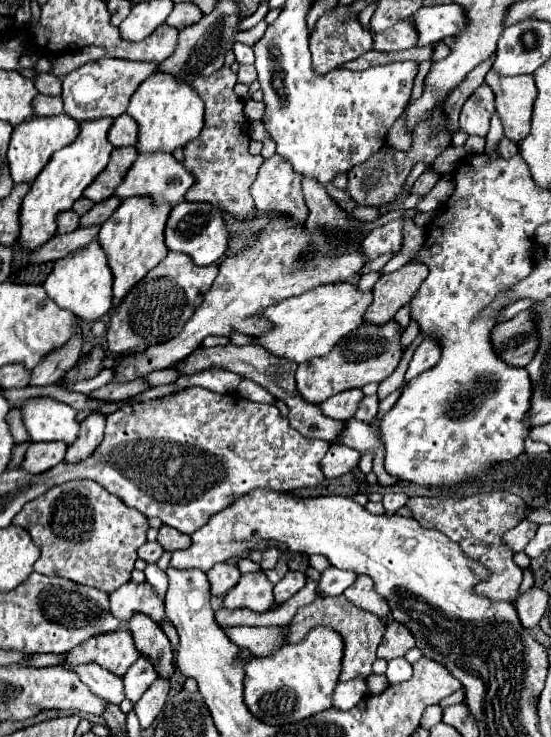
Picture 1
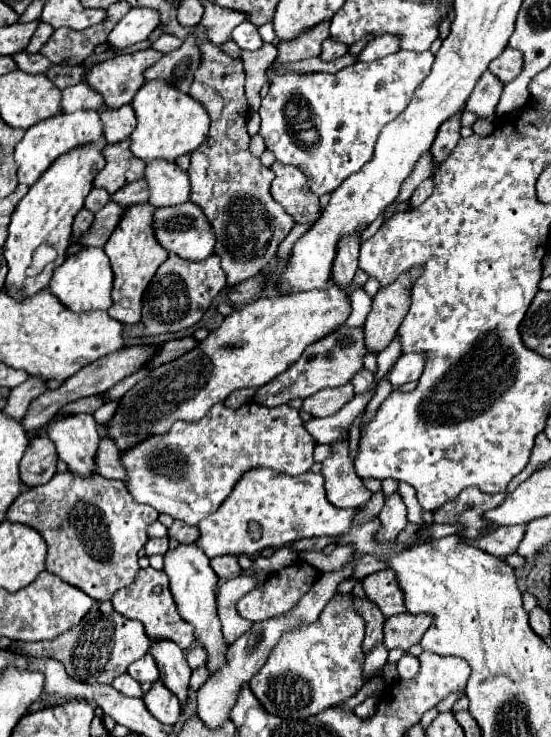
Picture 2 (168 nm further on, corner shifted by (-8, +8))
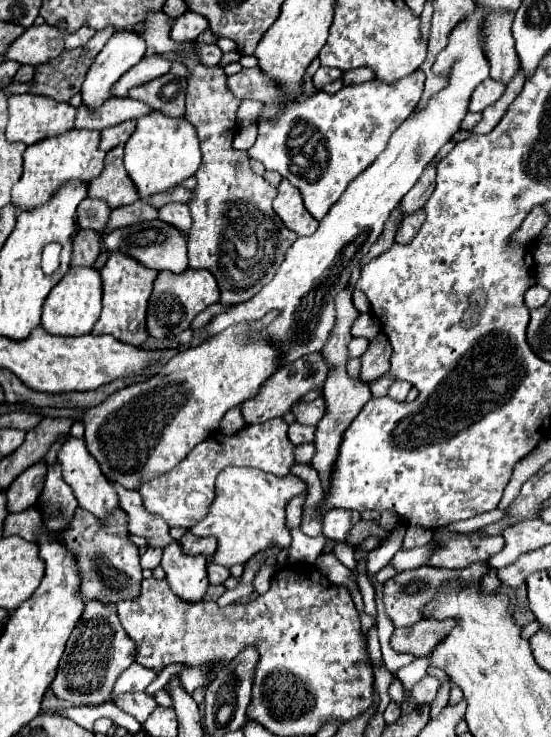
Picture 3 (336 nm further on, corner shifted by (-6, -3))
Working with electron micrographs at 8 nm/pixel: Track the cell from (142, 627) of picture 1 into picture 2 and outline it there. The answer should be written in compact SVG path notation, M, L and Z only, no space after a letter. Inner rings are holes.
M170 640L152 642L150 654L154 656L158 668L160 668L160 682L168 686L168 690L178 696L180 708L186 708L188 704L188 682L190 682L190 666L186 662L184 652L178 644Z

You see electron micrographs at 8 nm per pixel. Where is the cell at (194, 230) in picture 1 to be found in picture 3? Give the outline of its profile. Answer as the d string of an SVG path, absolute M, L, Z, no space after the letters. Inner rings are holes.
M160 219L142 221L138 225L130 225L130 227L122 227L118 231L112 231L110 235L102 237L102 243L104 243L106 251L120 249L126 255L138 259L140 263L144 263L146 267L156 269L156 271L168 269L172 273L184 273L188 269L188 243L186 243L186 235L178 227L162 223Z

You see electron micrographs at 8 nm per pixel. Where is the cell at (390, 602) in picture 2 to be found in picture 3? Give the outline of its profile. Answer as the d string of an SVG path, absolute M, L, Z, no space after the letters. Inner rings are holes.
M474 563L462 571L450 571L450 569L436 569L436 567L418 567L418 569L410 569L410 571L402 571L398 573L396 577L388 579L384 583L384 589L382 589L382 603L384 603L384 611L388 615L388 619L394 623L394 627L408 627L408 625L414 625L422 619L420 615L420 609L426 605L426 601L434 595L434 591L448 579L452 577L458 577L462 579L464 583L478 583L482 579L482 575L488 571L490 567L486 563Z

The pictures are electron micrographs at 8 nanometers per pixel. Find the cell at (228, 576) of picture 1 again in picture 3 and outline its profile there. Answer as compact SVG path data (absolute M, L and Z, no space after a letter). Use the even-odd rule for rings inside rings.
M208 563L208 579L212 585L222 585L226 579L230 577L230 571L222 565L214 565L214 563Z

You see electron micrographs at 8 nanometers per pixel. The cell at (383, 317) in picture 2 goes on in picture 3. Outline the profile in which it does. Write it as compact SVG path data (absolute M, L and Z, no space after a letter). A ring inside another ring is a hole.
M378 333L370 341L366 353L360 357L362 381L368 383L368 381L376 381L378 377L386 375L388 367L390 367L390 355L392 355L392 345L386 339L386 333Z

